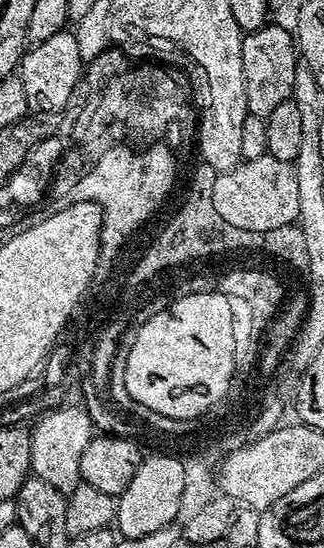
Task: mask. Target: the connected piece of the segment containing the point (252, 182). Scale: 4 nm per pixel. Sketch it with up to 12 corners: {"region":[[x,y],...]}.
{"region":[[269,153],[216,173],[213,205],[233,228],[294,226],[294,165]]}

